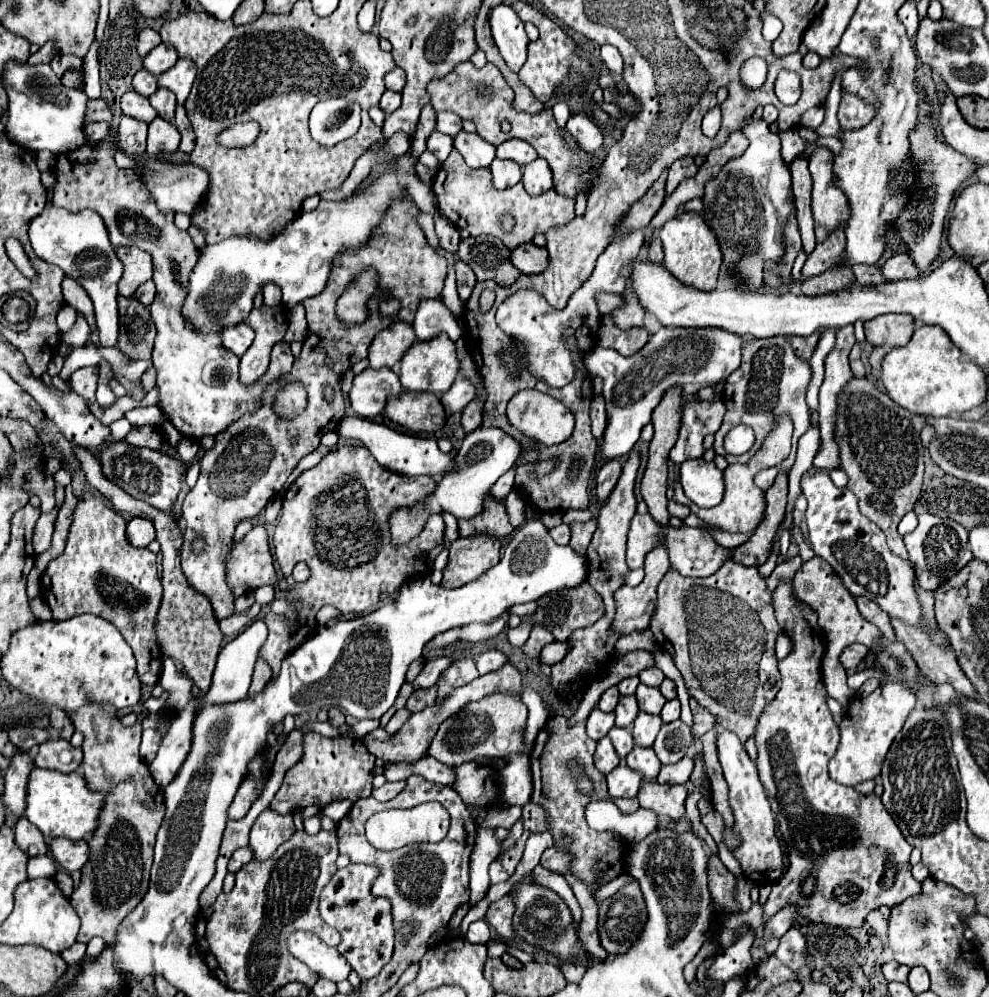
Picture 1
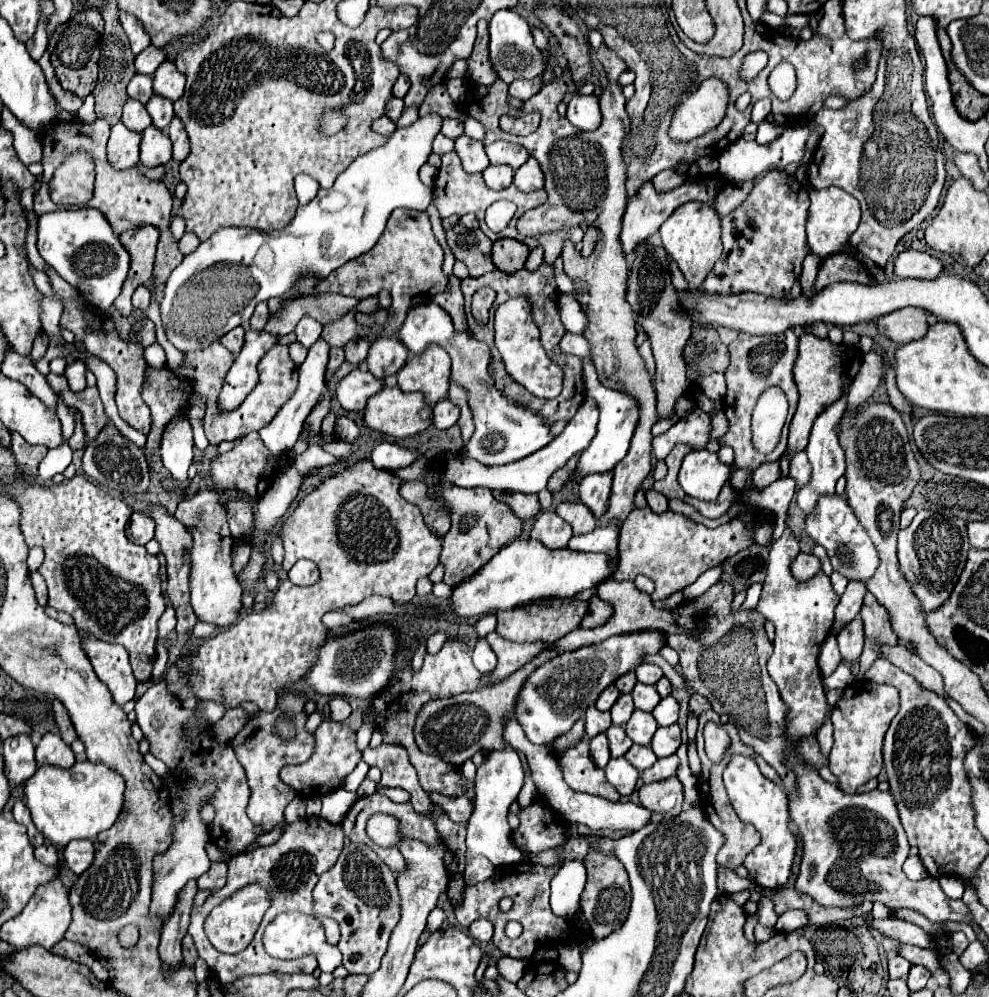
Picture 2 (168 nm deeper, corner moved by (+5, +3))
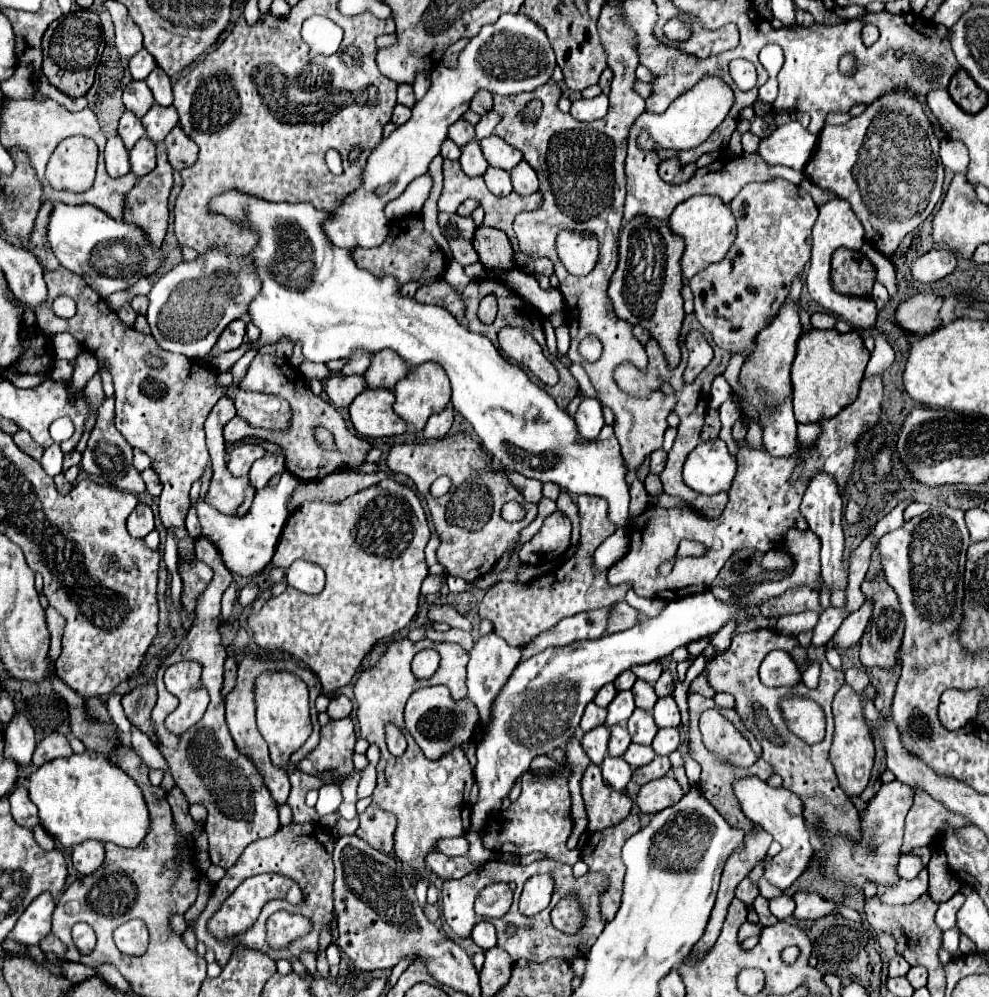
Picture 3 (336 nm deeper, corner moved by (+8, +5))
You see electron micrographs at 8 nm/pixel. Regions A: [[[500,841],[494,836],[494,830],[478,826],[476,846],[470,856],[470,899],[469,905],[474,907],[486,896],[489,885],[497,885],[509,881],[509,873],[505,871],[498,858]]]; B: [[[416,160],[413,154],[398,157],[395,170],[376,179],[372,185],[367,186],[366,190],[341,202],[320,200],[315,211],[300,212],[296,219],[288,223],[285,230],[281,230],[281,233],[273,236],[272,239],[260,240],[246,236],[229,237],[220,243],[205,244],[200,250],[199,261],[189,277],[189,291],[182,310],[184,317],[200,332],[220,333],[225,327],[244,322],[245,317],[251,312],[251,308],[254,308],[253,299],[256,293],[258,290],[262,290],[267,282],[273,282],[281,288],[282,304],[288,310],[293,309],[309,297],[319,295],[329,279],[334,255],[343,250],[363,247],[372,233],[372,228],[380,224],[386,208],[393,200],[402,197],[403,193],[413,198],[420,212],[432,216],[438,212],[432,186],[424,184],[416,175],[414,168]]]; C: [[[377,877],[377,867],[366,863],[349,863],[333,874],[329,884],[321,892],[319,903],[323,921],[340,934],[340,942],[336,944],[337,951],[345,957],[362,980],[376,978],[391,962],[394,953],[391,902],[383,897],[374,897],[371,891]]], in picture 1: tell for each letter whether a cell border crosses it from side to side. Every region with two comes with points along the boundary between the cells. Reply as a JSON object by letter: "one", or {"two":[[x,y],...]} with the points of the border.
{"A":{"two":[[498,859],[487,869],[489,884]]},"B":"one","C":"one"}

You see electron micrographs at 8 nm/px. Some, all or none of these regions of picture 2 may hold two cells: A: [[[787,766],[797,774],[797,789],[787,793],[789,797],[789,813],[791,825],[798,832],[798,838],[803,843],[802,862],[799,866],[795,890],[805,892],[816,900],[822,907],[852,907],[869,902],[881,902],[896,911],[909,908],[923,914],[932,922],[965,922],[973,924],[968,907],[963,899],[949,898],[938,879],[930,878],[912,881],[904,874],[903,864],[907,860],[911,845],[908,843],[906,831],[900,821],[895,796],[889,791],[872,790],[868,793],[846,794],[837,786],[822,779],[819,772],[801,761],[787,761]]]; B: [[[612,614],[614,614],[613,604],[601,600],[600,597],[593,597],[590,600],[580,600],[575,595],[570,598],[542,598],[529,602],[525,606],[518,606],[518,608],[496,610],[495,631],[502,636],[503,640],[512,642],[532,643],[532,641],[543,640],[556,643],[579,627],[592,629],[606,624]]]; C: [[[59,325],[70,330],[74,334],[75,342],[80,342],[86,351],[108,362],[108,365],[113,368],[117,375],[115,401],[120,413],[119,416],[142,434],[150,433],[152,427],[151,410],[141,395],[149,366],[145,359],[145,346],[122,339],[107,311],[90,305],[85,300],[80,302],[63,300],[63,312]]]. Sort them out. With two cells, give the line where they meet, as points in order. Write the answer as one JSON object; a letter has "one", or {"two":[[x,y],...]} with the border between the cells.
{"A":"one","B":{"two":[[589,600],[586,614],[581,619],[581,626]]},"C":"one"}

